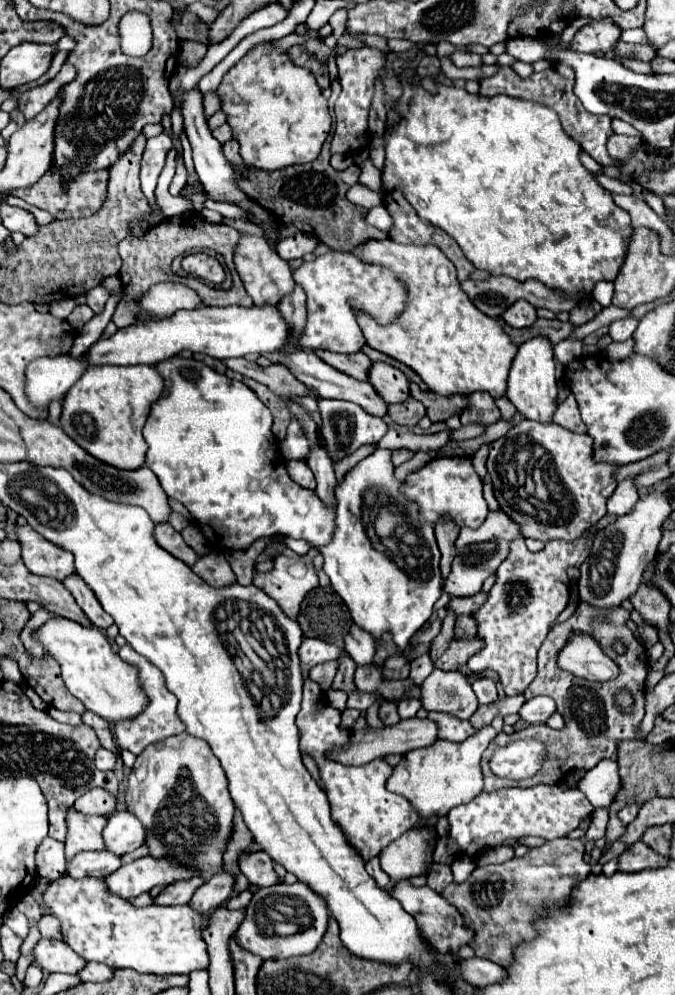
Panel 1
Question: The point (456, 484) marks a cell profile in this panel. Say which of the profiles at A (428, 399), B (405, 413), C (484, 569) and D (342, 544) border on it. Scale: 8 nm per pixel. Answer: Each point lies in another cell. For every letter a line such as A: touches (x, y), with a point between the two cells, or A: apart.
A: apart
B: apart
C: touches (477, 526)
D: touches (414, 502)

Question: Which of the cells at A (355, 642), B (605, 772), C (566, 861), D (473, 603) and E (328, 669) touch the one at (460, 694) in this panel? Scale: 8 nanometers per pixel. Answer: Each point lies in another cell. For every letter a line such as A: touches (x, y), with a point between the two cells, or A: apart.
A: apart
B: apart
C: apart
D: apart
E: apart

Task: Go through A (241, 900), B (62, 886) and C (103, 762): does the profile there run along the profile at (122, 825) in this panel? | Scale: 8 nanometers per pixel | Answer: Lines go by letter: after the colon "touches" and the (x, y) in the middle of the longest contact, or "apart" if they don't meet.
A: apart
B: apart
C: apart

